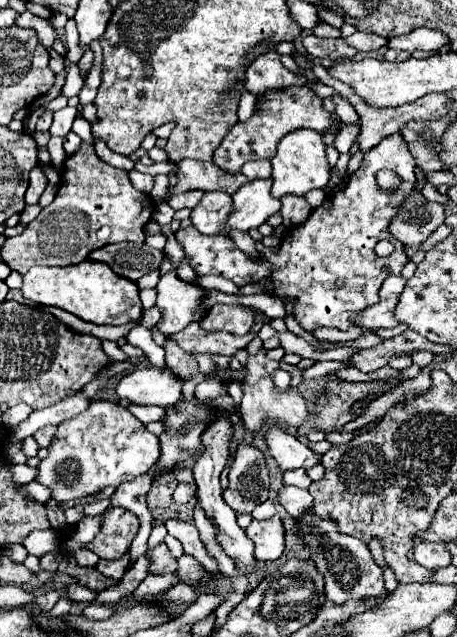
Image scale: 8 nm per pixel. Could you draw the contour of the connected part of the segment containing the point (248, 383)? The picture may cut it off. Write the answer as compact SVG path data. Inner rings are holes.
M260 349L256 355L250 355L246 365L244 365L244 369L246 369L246 375L242 379L244 397L242 397L242 403L240 403L240 415L242 415L242 421L244 421L246 429L256 433L262 427L266 417L270 417L270 419L284 419L292 427L300 427L306 421L308 409L306 409L306 403L304 403L302 395L298 391L280 391L274 385L272 373L278 369L278 361L270 361L266 357L264 349Z

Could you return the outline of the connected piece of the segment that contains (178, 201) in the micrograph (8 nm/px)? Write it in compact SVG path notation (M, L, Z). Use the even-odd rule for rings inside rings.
M188 191L188 193L180 193L168 199L168 205L178 211L178 209L194 209L198 205L198 201L202 199L202 191Z

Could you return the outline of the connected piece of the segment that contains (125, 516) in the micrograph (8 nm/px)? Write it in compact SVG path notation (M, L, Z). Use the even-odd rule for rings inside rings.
M112 507L102 515L102 527L98 533L98 557L100 559L124 557L136 533L138 517L124 507Z

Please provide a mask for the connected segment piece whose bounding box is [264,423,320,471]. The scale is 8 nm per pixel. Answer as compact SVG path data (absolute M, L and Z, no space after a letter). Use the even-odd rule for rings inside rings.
M274 423L264 433L264 441L280 471L290 471L290 469L298 469L298 467L308 469L308 467L320 463L318 455L314 455L306 445L302 445L292 433L288 433L278 423Z

